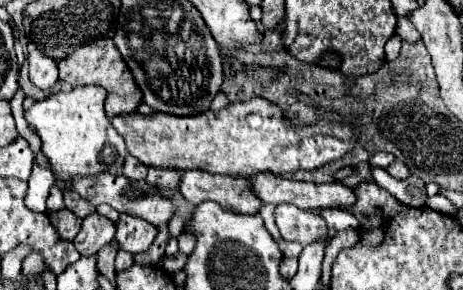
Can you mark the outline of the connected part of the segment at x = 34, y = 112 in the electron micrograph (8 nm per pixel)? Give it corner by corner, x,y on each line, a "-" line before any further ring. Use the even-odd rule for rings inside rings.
80,85
70,91
52,93
24,111
24,119
42,139
42,155
46,157
50,171
62,189
72,189
74,177
122,173
126,145
104,111
104,99
106,89
98,85

